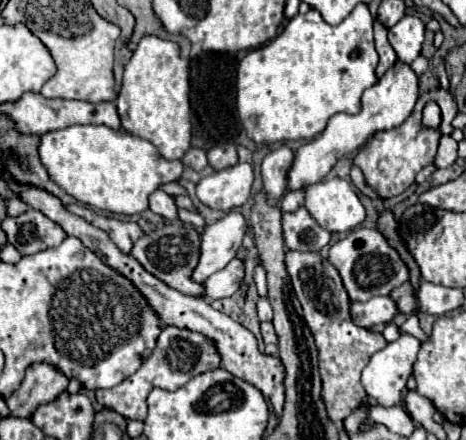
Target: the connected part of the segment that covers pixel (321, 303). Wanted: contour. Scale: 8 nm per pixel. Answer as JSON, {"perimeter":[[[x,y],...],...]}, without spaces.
{"perimeter":[[[287,251],[285,255],[287,273],[291,277],[295,295],[303,307],[303,317],[307,327],[313,333],[319,357],[319,373],[323,381],[321,399],[325,403],[327,415],[331,421],[343,421],[351,415],[351,411],[367,411],[367,393],[359,381],[359,373],[367,365],[371,353],[385,347],[385,339],[381,333],[373,333],[371,329],[357,327],[351,317],[351,299],[345,289],[335,289],[331,293],[329,279],[323,279],[323,263],[319,253],[299,253]]]}

